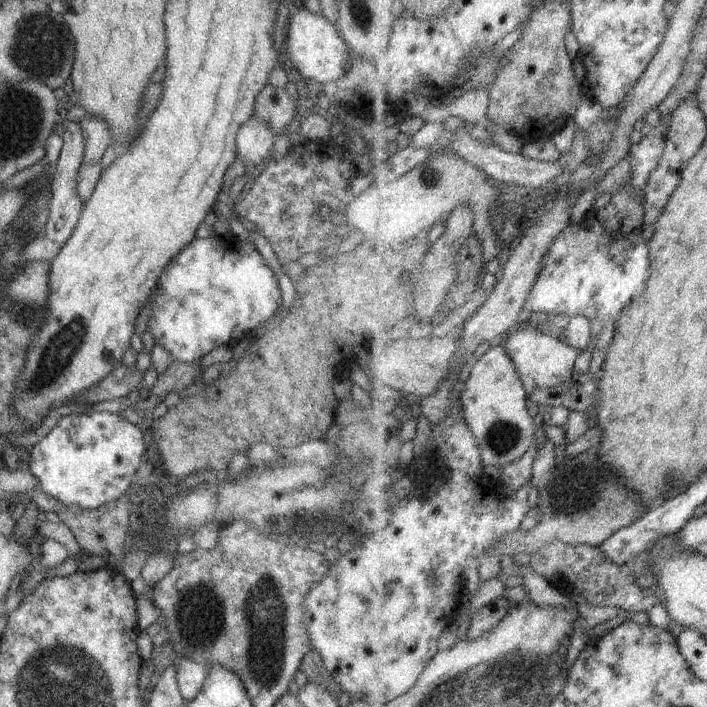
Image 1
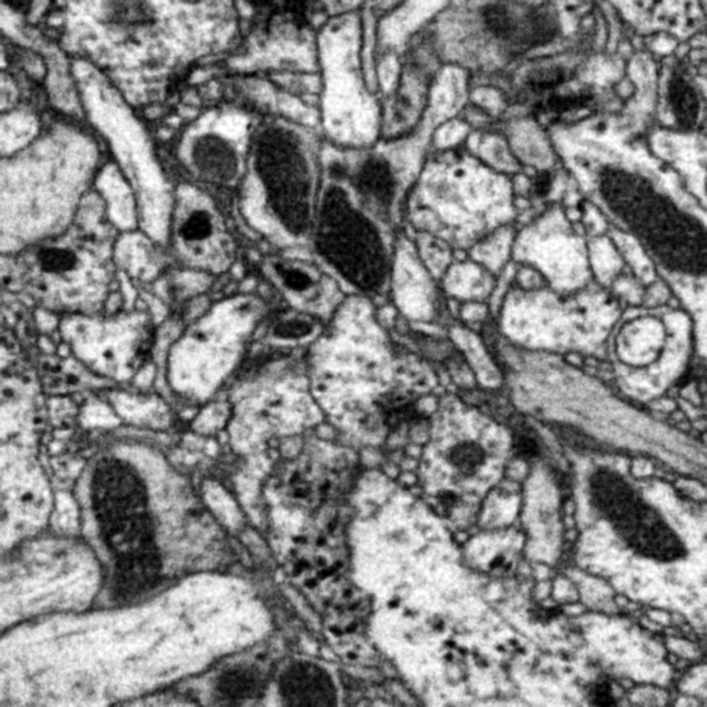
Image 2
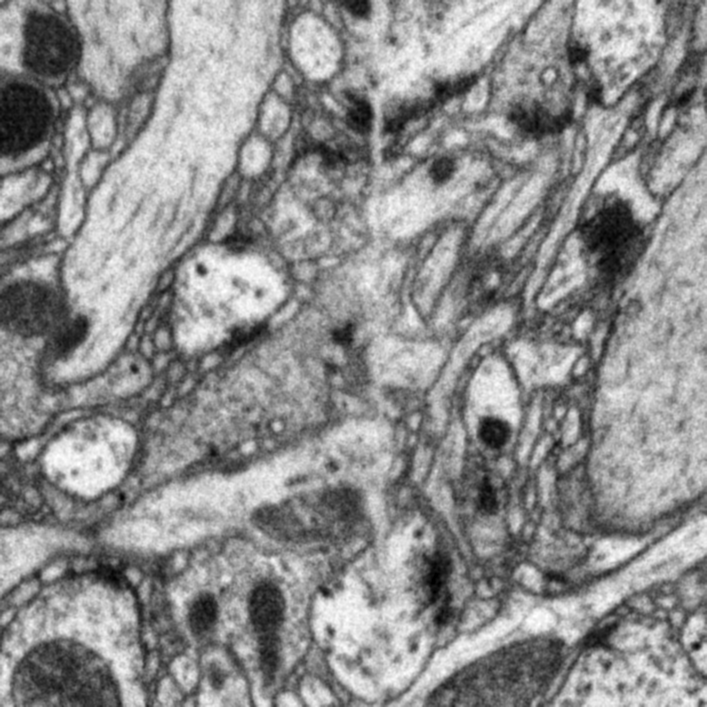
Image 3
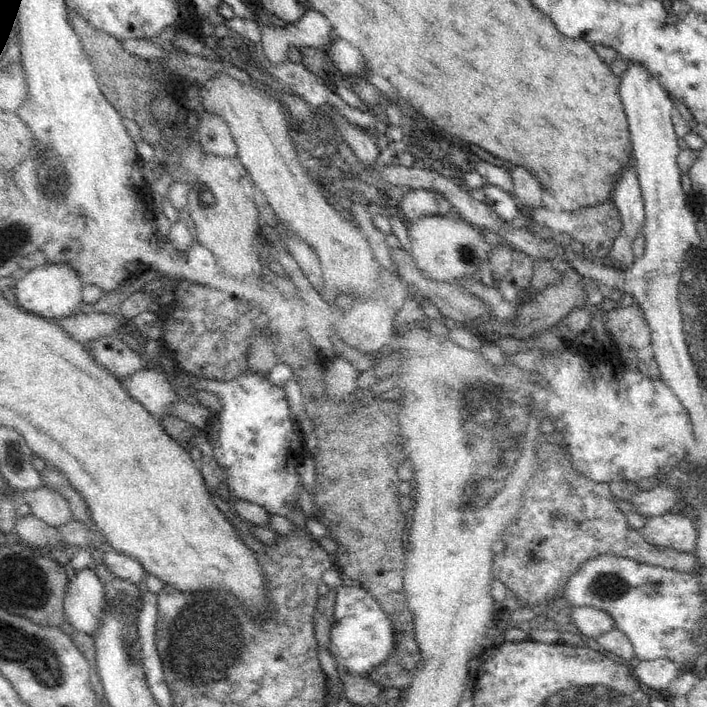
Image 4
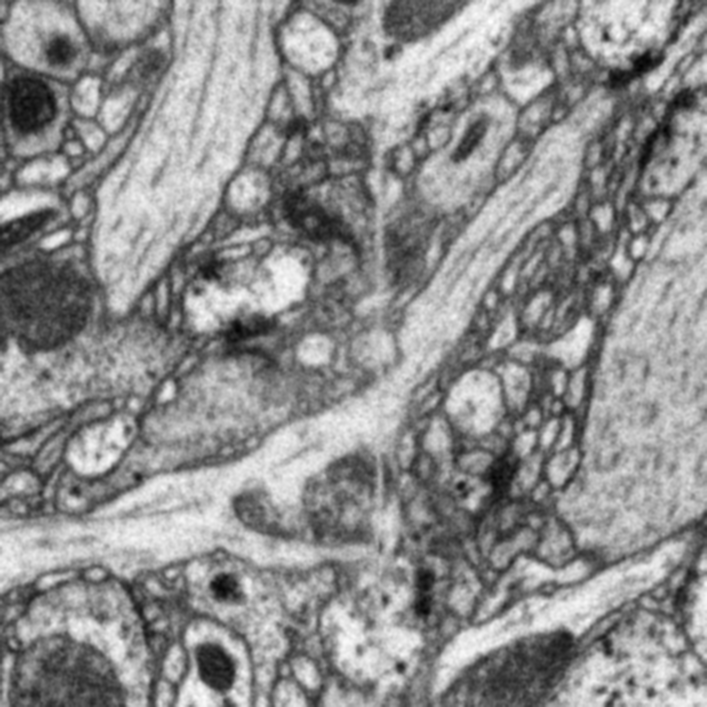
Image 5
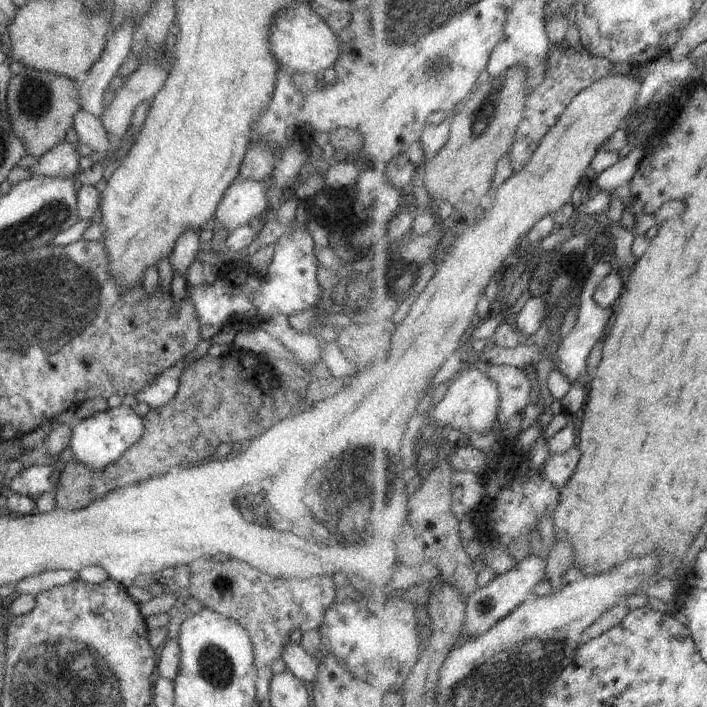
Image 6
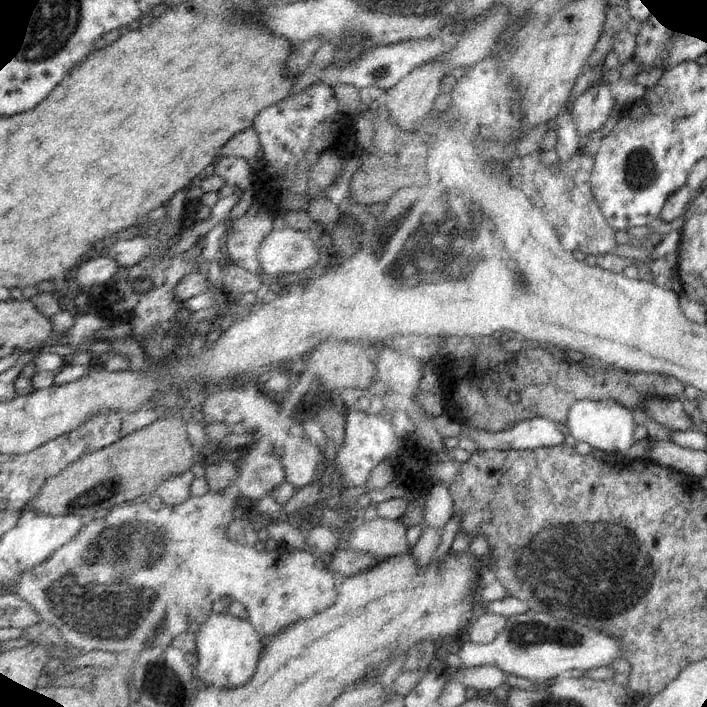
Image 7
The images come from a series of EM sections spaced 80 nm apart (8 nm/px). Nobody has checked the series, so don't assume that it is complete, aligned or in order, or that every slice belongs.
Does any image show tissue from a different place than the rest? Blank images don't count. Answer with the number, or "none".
2

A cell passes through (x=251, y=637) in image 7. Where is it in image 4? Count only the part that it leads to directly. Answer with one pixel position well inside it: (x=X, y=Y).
(x=52, y=291)

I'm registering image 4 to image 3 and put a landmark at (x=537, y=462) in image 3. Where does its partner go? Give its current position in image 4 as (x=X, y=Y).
(x=516, y=216)

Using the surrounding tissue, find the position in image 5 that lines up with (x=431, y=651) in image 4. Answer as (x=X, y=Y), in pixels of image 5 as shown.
(x=98, y=525)

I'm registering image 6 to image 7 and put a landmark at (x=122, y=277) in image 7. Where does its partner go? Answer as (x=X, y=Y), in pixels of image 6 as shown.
(x=589, y=291)

